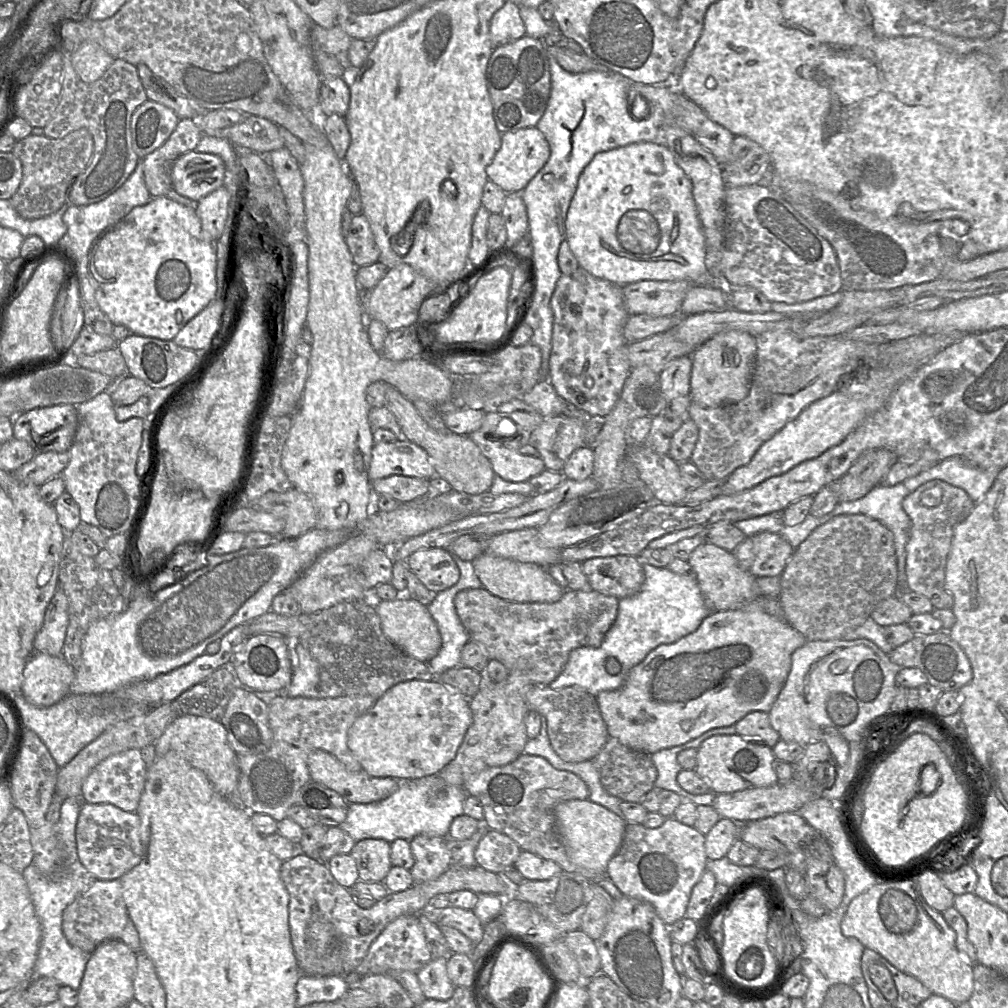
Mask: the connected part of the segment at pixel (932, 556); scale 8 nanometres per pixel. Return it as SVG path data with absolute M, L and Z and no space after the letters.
M932 480L910 492L902 507L911 521L906 545L908 589L926 596L934 609L952 609L953 596L945 590L945 571L955 528L971 513L975 502L962 488L942 480Z

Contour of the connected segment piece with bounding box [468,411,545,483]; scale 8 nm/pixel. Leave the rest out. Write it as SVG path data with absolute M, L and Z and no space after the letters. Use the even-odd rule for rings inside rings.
M488 412L485 414L481 427L468 435L468 437L479 447L483 455L490 462L495 475L499 476L505 481L509 482L528 482L531 478L540 475L545 470L544 462L542 461L539 453L532 446L530 440L530 433L517 426L517 434L512 437L500 437L492 434L489 436L490 429L495 426L500 420L507 419L504 414L498 412Z

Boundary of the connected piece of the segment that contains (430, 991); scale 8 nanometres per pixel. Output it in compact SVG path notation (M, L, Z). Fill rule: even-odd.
M433 958L416 975L427 999L445 1001L453 995L455 987L447 973L446 958Z

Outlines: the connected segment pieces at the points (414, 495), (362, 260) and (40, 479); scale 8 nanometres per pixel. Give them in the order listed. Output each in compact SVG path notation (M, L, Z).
M392 475L372 482L372 489L377 495L387 495L400 503L414 502L426 497L431 489L427 479Z
M364 214L353 216L345 242L357 268L379 261L379 249Z
M68 451L37 452L30 461L11 473L19 481L41 486L48 479L61 475L69 461Z

